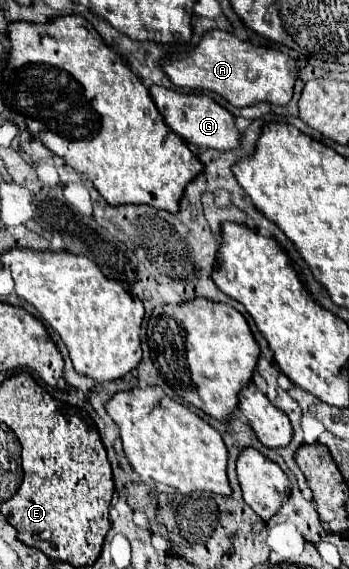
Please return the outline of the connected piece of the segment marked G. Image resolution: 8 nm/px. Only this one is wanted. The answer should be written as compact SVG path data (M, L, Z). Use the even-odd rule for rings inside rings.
M151 86L149 88L151 98L159 110L159 114L165 118L165 124L185 142L193 144L195 150L215 148L215 150L231 150L237 148L241 134L237 132L233 124L233 114L227 112L223 106L219 106L215 100L211 100L205 94L183 94L175 92L163 86Z

